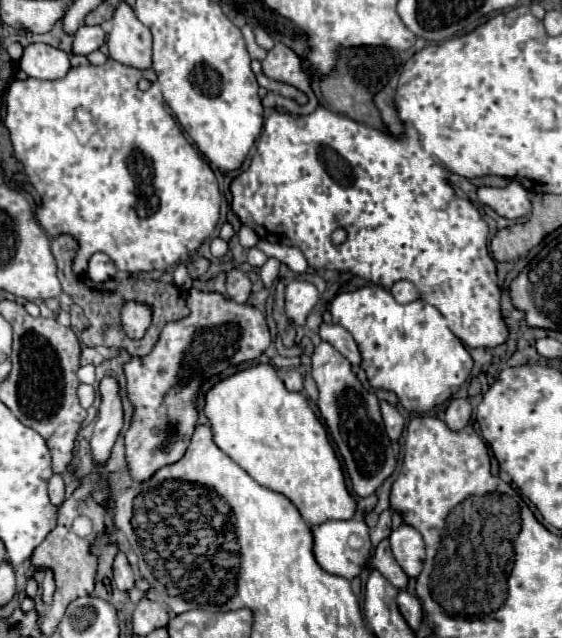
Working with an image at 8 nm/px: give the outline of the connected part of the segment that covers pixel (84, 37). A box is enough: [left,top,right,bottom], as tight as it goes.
[73,25,105,55]

